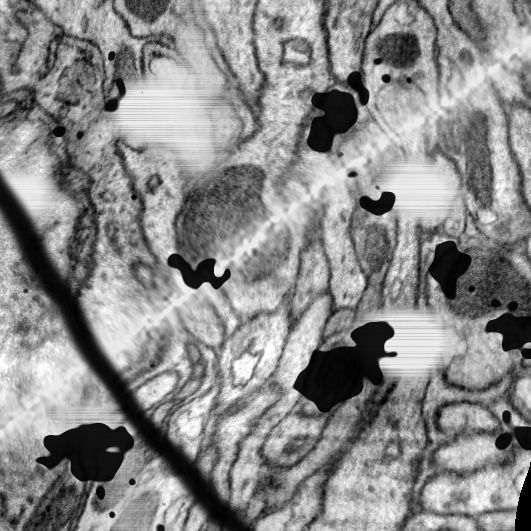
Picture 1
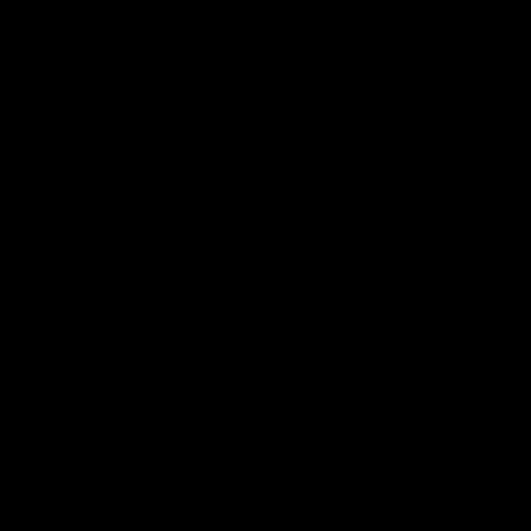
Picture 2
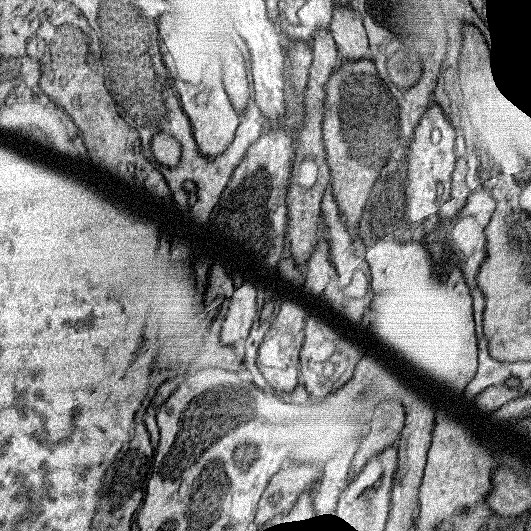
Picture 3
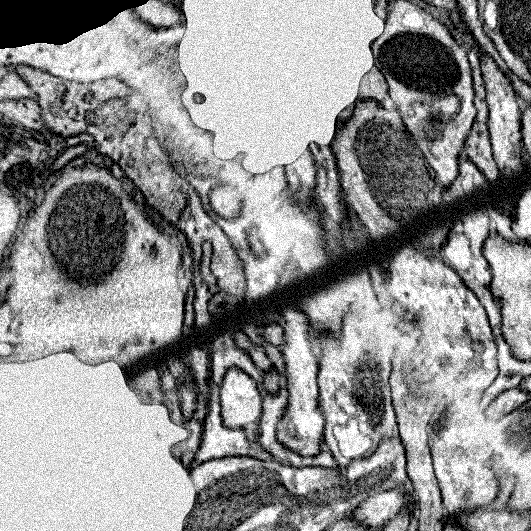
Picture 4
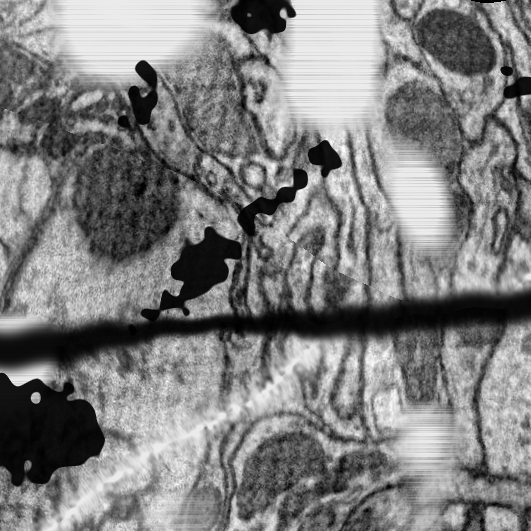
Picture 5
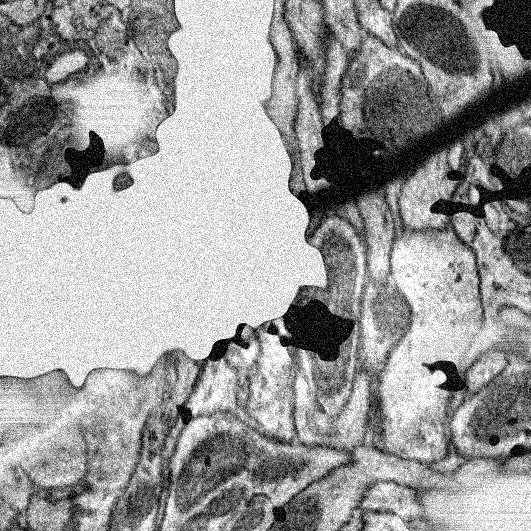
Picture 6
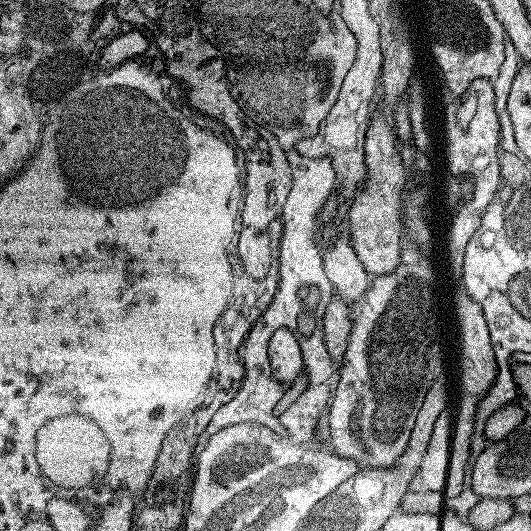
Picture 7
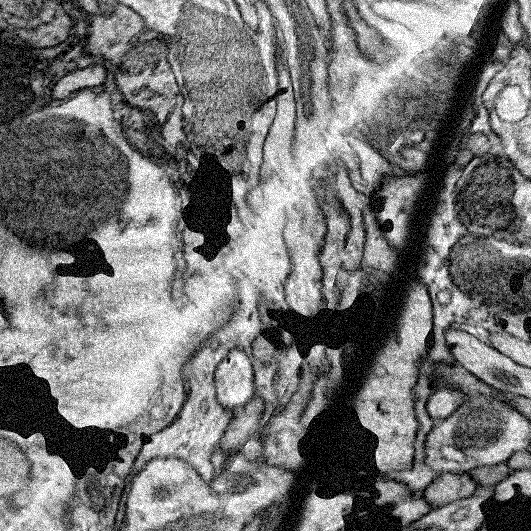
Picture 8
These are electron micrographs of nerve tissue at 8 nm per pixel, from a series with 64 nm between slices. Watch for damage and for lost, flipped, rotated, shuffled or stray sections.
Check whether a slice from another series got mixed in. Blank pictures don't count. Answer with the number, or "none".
none

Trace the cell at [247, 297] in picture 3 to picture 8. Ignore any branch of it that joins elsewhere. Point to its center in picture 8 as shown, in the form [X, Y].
[235, 386]

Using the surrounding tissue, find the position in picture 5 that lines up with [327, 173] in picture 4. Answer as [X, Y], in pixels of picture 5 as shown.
[364, 149]

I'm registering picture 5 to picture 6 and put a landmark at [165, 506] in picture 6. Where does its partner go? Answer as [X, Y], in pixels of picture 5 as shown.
[232, 503]

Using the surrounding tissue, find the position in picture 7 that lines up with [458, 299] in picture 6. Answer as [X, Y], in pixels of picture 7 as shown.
[472, 352]

